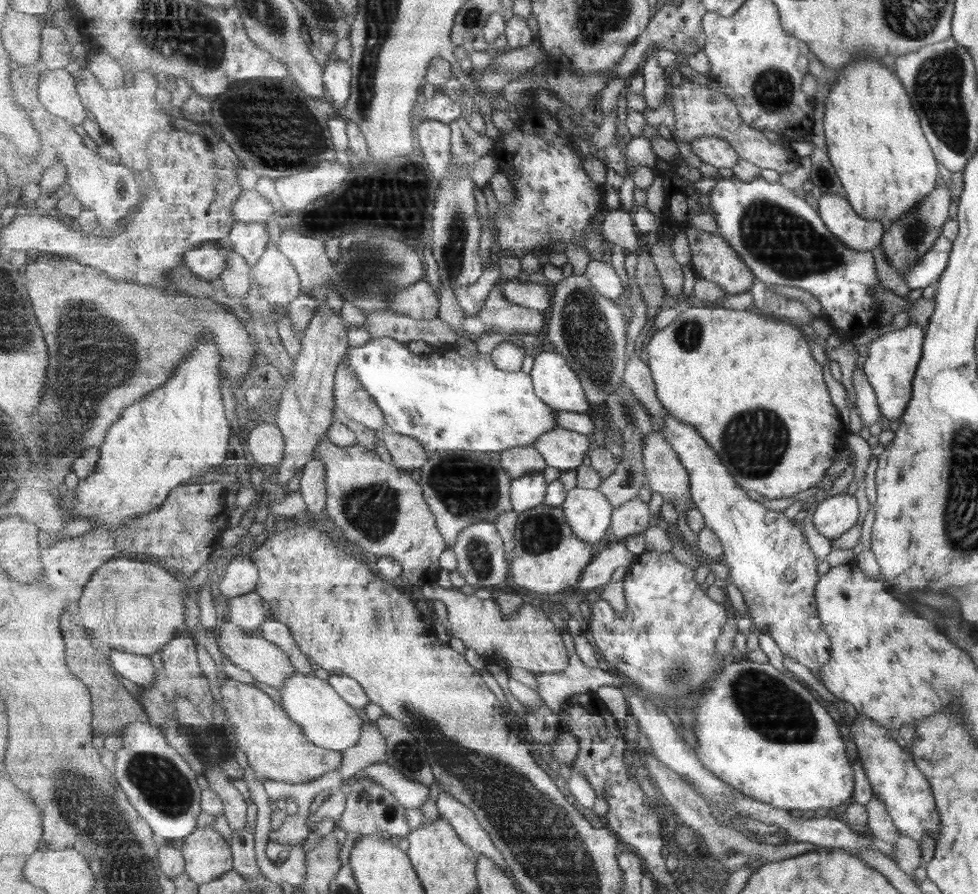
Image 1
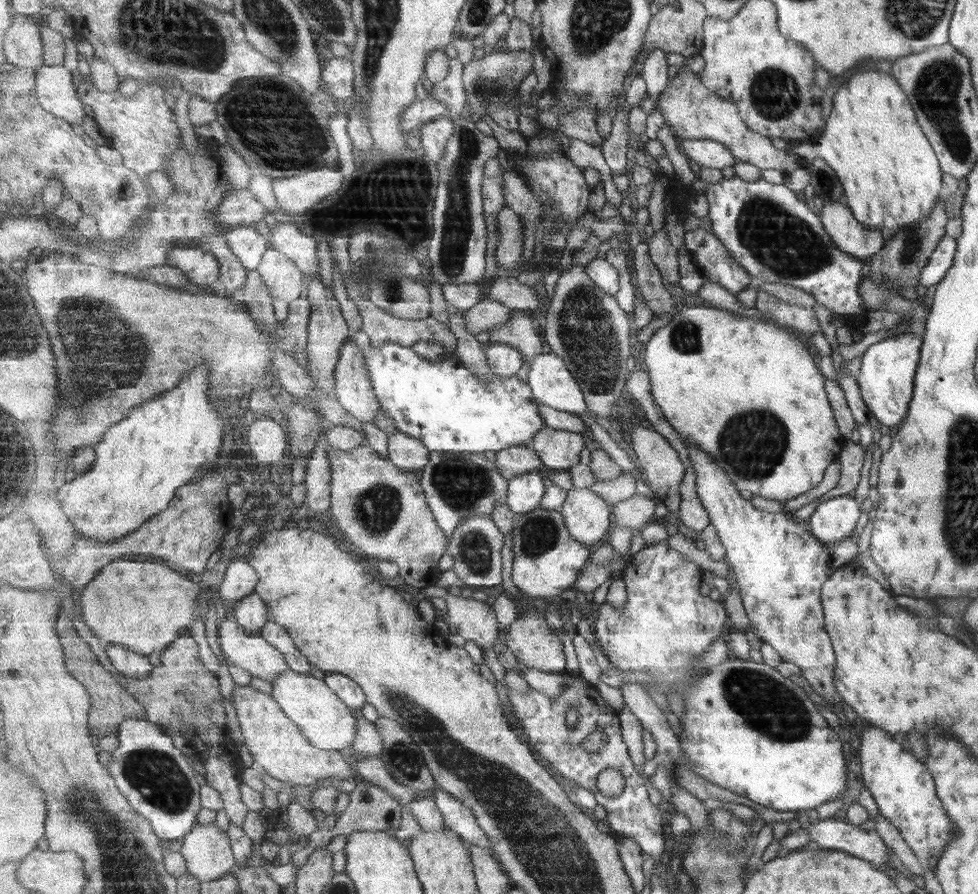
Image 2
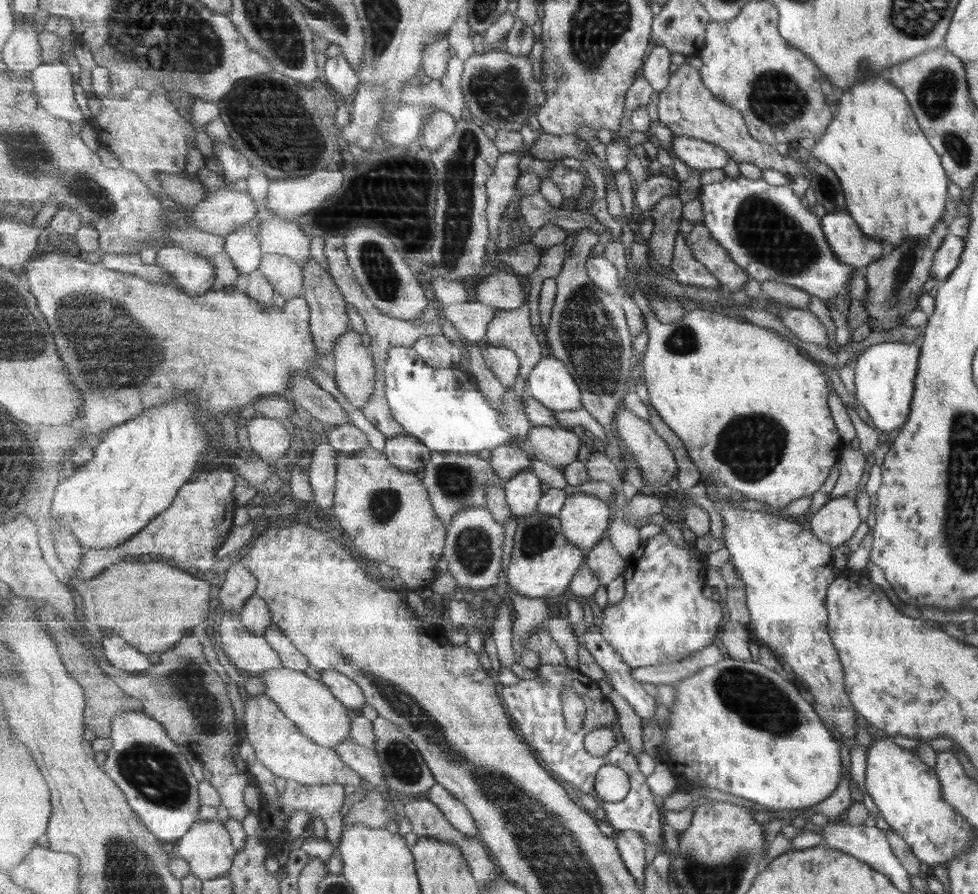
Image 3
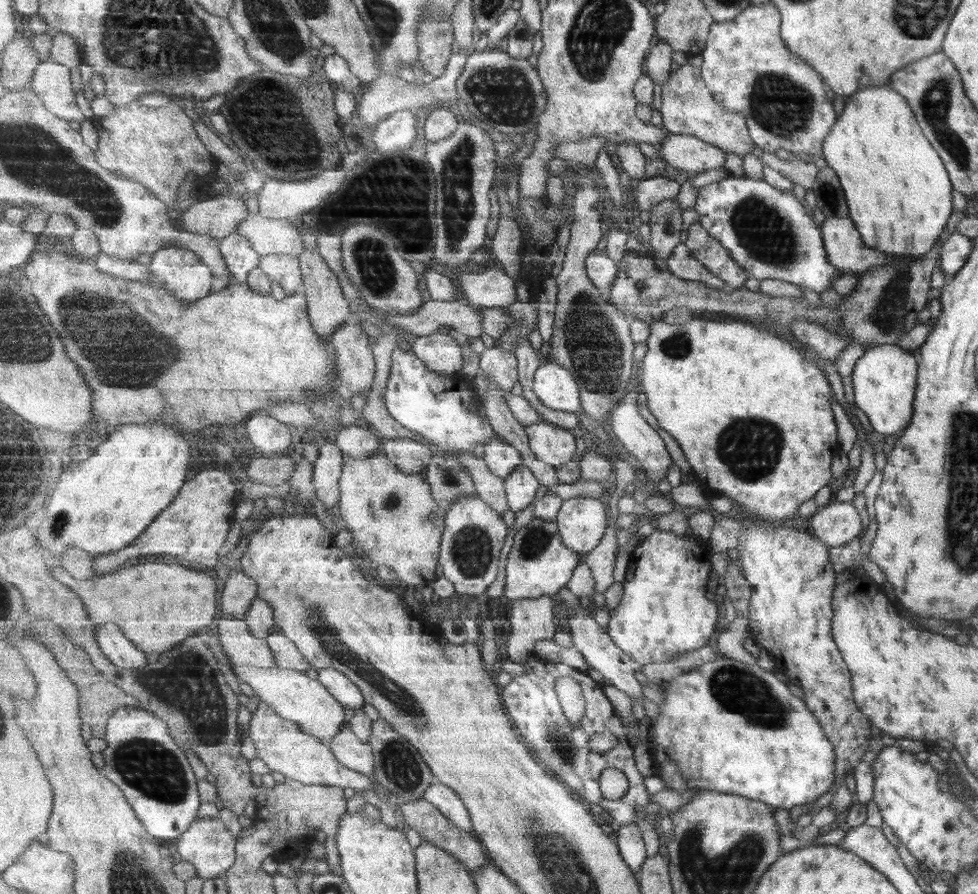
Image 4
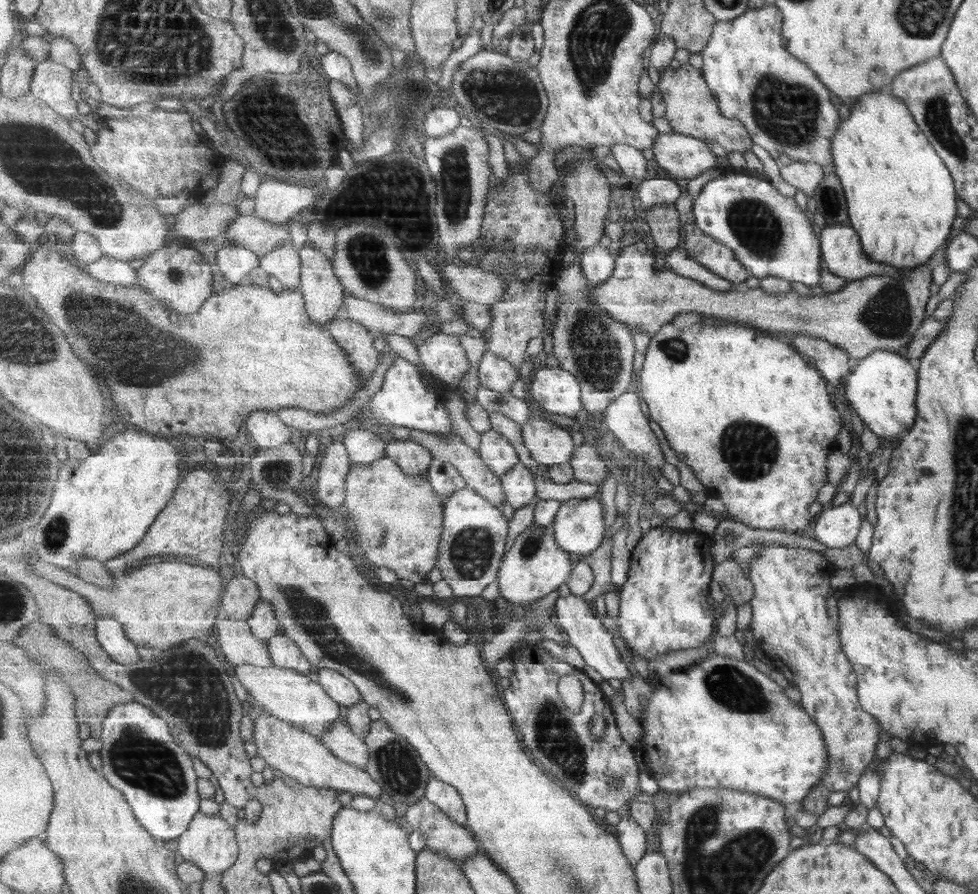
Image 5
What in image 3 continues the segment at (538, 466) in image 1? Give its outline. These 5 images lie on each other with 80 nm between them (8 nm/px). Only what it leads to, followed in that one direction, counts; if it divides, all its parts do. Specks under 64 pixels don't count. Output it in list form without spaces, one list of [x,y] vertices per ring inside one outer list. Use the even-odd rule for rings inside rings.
[[[515,444],[495,448],[491,451],[491,456],[491,465],[493,465],[495,473],[503,479],[503,482],[511,480],[519,472],[533,466],[533,454],[524,452]]]

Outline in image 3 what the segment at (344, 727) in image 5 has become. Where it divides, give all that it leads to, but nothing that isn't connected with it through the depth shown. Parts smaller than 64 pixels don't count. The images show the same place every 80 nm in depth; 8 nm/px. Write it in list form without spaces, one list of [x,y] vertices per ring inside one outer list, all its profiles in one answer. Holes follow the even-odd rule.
[[[352,737],[334,749],[338,752],[340,759],[344,760],[349,768],[359,773],[365,781],[377,788],[386,788],[384,770],[375,750],[357,744]]]

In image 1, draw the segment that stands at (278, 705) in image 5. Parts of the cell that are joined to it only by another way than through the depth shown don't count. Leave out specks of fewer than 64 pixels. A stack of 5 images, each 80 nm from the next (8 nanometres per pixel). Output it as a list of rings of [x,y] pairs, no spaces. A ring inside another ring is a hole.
[[[297,673],[285,682],[280,693],[282,707],[297,724],[301,725],[308,741],[313,741],[313,744],[321,748],[333,749],[339,752],[344,752],[360,742],[367,719],[362,711],[349,704],[333,688],[333,685],[329,684],[328,679],[321,680],[314,674]]]

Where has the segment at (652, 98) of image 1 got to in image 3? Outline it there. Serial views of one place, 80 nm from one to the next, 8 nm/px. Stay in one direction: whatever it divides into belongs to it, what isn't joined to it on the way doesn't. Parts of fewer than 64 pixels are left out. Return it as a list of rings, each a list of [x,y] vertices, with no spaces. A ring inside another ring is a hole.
[[[664,46],[652,47],[644,61],[640,75],[645,77],[655,92],[660,93],[669,86],[672,77],[672,51]]]

